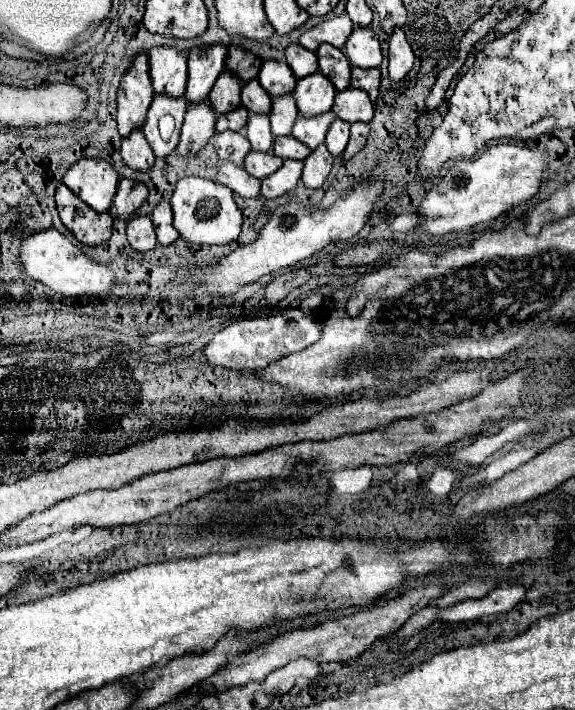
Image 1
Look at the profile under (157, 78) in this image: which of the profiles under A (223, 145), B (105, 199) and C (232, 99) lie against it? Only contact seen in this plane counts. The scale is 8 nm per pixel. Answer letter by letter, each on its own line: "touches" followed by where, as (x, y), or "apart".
A: apart
B: apart
C: apart

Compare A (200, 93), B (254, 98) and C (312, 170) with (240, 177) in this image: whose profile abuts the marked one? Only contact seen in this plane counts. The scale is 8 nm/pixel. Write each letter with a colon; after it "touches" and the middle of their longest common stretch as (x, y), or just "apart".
A: apart
B: apart
C: apart

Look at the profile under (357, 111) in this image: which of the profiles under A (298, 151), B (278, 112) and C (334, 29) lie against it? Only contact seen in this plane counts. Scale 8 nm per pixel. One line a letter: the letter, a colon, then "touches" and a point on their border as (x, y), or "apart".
A: apart
B: apart
C: apart

